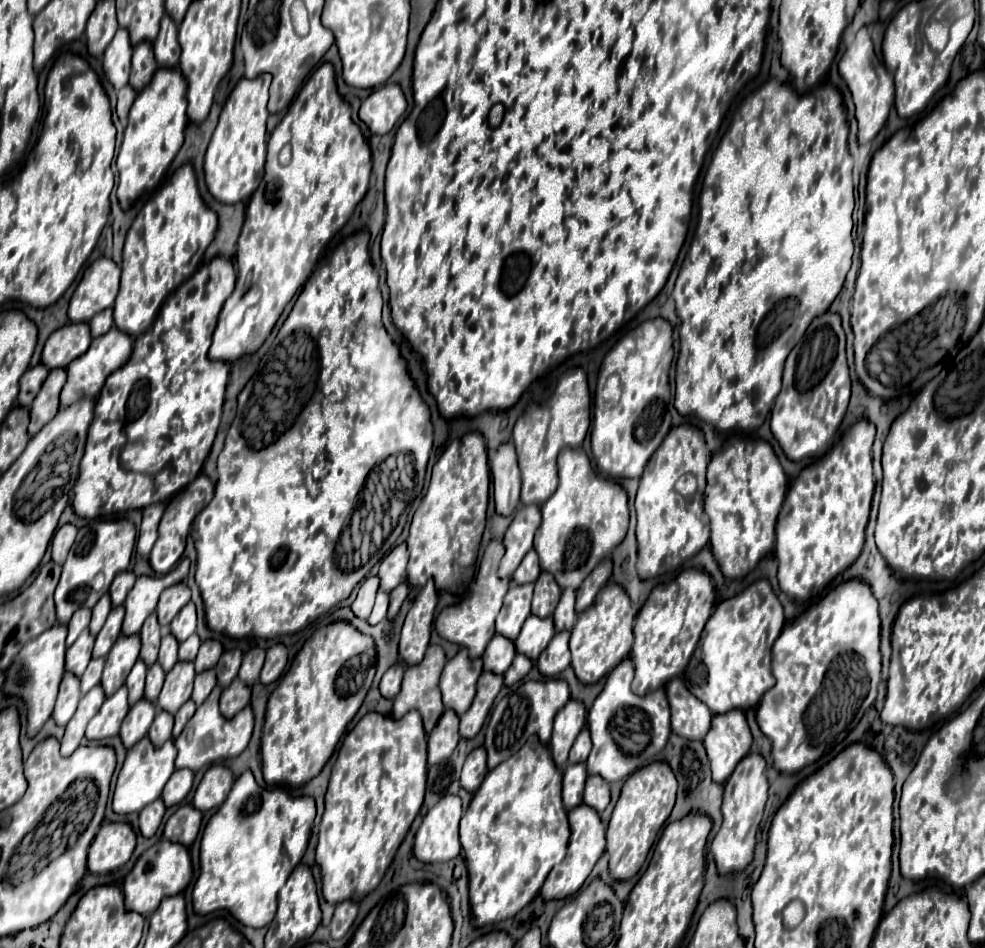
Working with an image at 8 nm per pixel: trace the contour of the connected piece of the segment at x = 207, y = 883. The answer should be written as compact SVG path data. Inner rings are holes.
M246 769L232 785L224 805L210 817L200 841L200 875L192 905L200 915L228 909L248 927L266 927L276 915L276 895L300 863L316 817L312 797L292 797L282 789L262 789Z

